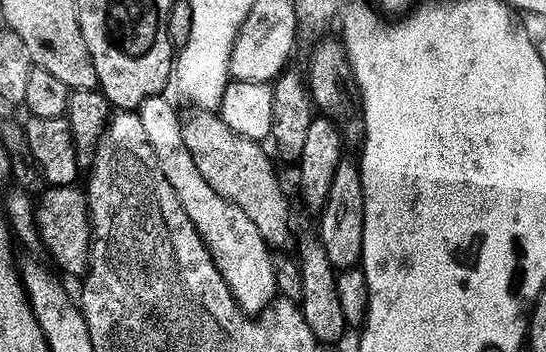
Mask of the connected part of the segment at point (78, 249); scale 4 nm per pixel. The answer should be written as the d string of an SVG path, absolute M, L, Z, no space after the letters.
M75 184L46 187L36 199L35 221L44 249L51 252L66 275L73 278L85 276L91 258L91 221L86 191Z

